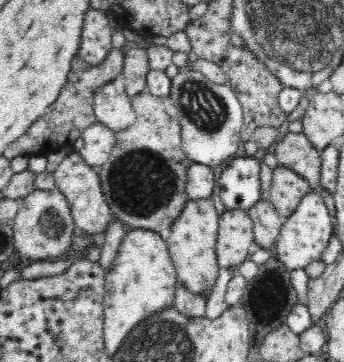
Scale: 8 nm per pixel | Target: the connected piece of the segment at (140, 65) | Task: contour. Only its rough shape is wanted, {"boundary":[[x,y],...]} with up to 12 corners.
{"boundary":[[145,47],[125,55],[122,76],[128,96],[146,91],[151,70]]}

